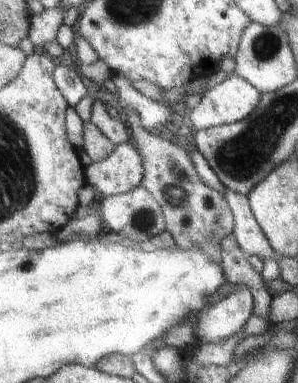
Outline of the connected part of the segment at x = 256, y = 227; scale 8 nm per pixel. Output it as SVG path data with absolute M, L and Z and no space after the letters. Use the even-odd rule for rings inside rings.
M230 190L226 191L225 197L235 214L234 234L242 250L248 255L257 255L262 260L278 258L274 245L270 243L262 225L254 216L249 197Z

